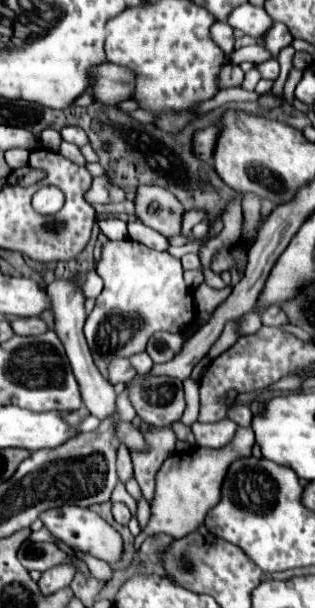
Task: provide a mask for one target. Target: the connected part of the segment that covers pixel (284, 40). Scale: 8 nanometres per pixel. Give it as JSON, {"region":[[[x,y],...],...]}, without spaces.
{"region":[[[275,22],[275,24],[271,26],[271,30],[267,32],[267,36],[261,40],[261,44],[269,48],[269,52],[273,54],[273,58],[277,58],[279,50],[281,50],[283,46],[291,44],[291,40],[293,40],[293,38],[291,38],[287,26],[283,26],[281,22]]]}

